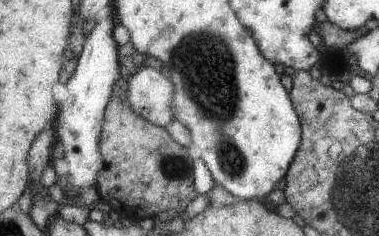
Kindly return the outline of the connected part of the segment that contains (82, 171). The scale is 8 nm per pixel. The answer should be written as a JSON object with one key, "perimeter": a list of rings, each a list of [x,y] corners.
{"perimeter":[[[106,17],[86,36],[78,65],[66,83],[68,98],[60,105],[60,113],[56,119],[58,123],[54,128],[56,146],[64,152],[59,166],[66,173],[68,184],[78,189],[96,186],[100,171],[104,171],[101,131],[105,122],[105,110],[113,95],[114,83],[120,79],[118,45],[112,37],[113,28],[112,17]]]}

